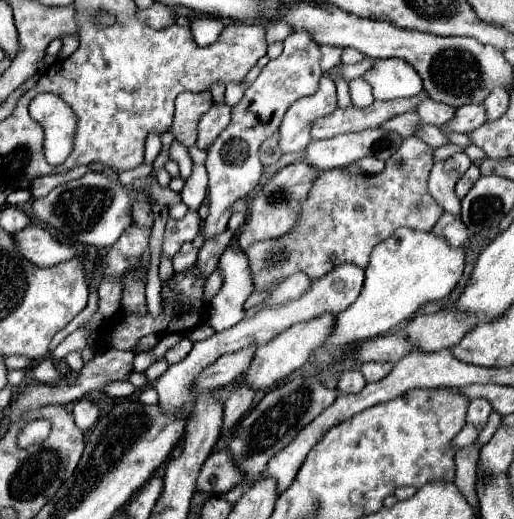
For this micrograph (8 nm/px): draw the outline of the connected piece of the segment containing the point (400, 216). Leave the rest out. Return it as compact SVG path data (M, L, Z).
M407 137L399 151L387 159L385 169L377 175L353 177L343 169L323 171L313 183L309 197L303 201L303 215L297 229L279 239L253 243L245 251L255 275L255 287L263 289L297 271L305 271L311 279L319 279L341 263L367 267L373 247L389 239L399 227L431 231L443 211L459 217L461 201L455 195L455 183L471 167L471 159L459 151L457 155L433 165L431 153L433 149L419 137Z

